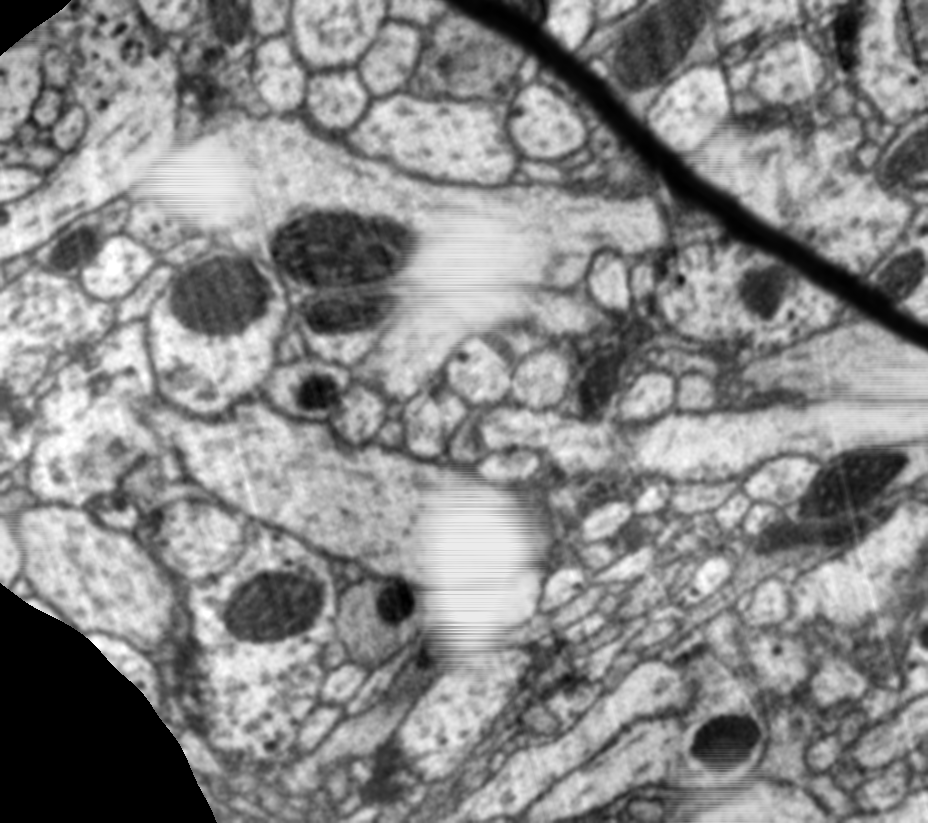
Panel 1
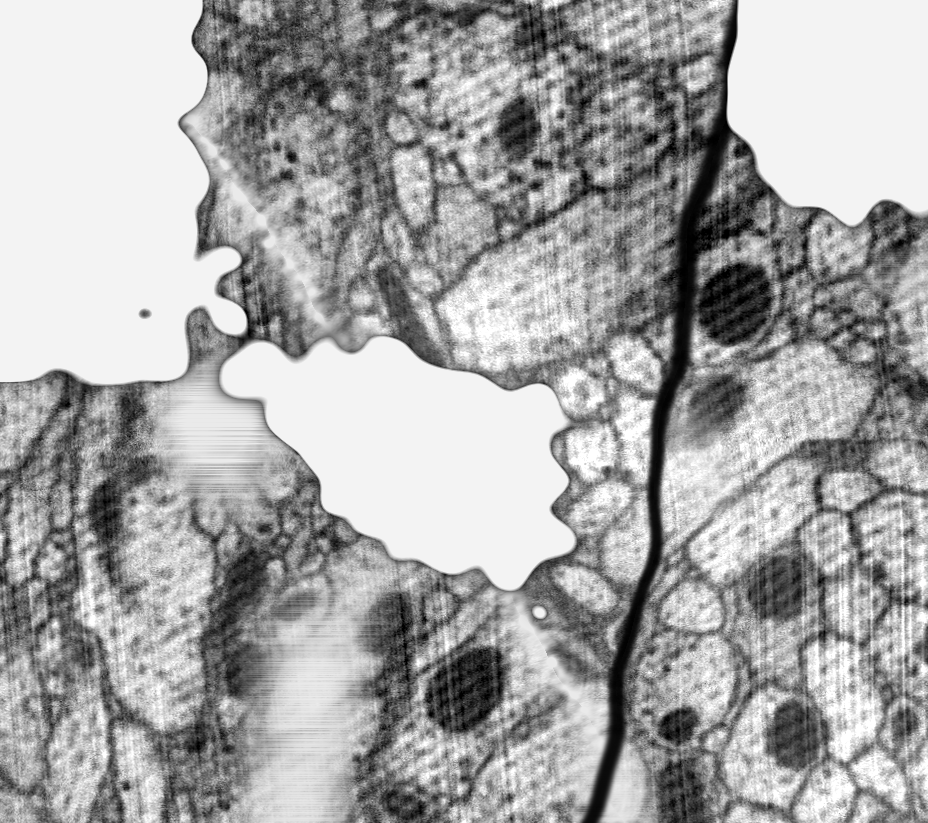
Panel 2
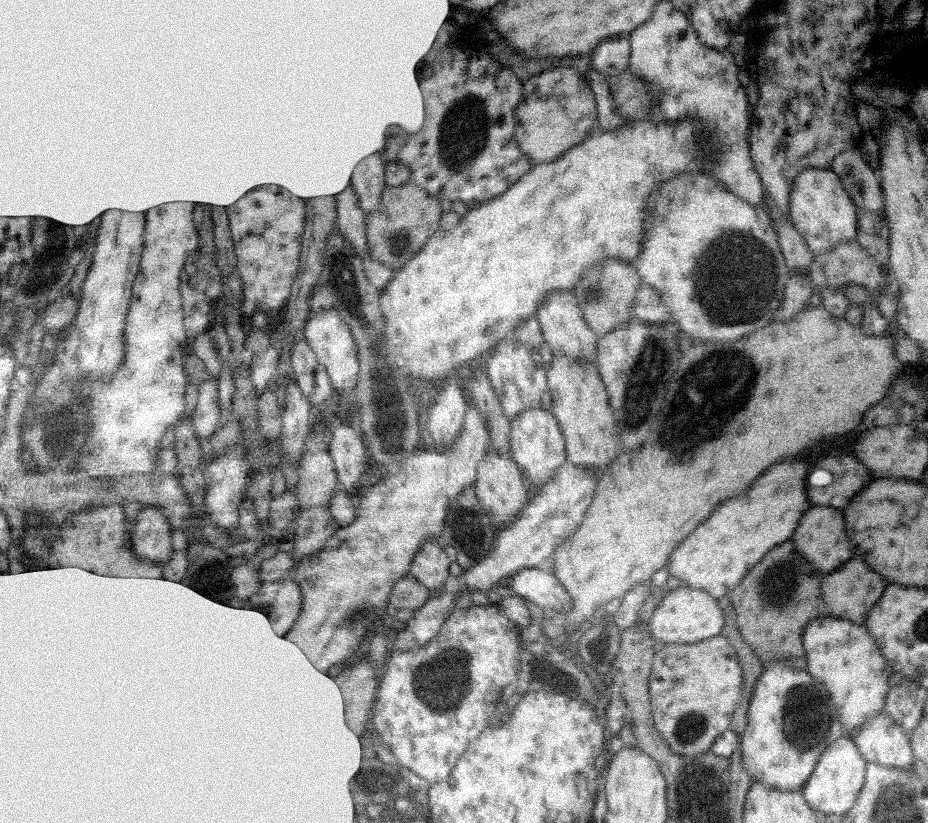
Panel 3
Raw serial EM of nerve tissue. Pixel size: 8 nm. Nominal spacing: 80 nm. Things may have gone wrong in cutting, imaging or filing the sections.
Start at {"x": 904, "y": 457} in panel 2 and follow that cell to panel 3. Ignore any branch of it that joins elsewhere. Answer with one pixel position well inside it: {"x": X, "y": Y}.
{"x": 893, "y": 451}

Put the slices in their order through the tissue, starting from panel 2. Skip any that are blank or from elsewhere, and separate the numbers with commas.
2, 3, 1

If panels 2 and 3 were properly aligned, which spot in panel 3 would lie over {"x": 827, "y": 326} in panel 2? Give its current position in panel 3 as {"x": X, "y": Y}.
{"x": 834, "y": 300}

